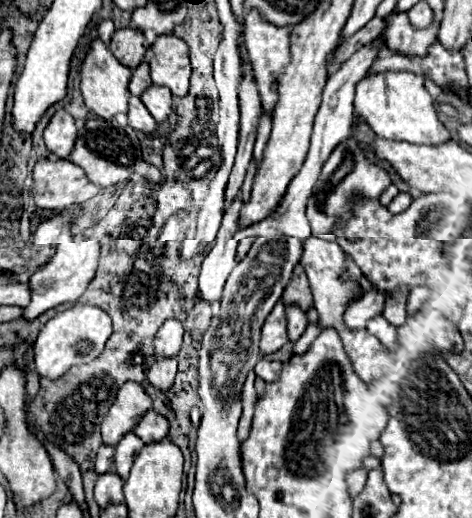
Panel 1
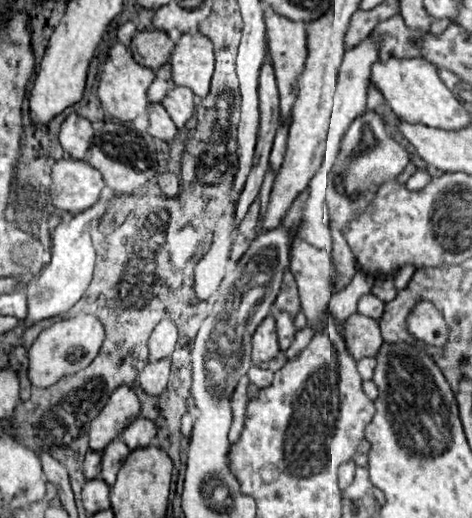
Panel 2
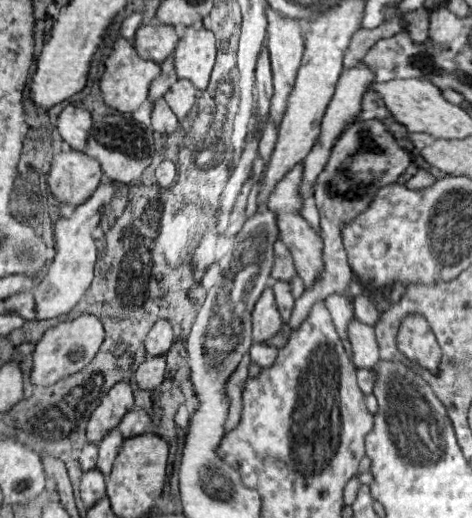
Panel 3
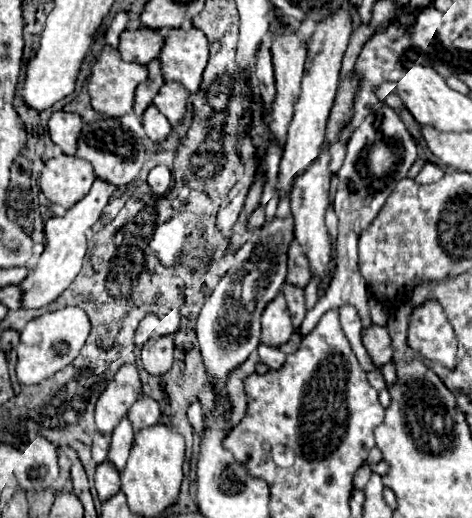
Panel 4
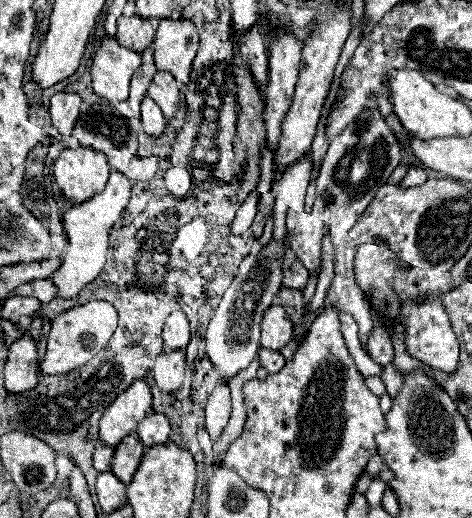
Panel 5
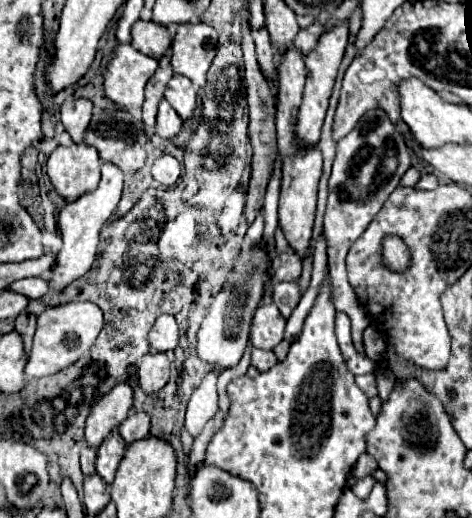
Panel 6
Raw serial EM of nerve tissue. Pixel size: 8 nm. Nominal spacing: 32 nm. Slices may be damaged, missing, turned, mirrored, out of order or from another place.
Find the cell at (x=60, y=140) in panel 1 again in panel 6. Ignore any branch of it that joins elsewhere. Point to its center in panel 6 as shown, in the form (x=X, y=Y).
(x=77, y=114)

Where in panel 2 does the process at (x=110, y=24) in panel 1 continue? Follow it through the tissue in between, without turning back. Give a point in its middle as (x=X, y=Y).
(x=126, y=35)

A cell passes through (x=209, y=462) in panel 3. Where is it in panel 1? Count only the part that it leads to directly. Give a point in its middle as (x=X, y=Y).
(x=225, y=513)

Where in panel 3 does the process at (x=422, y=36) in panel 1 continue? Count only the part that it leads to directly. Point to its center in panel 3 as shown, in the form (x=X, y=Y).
(x=416, y=23)

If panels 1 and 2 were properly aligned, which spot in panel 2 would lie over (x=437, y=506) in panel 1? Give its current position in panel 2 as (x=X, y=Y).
(x=418, y=504)

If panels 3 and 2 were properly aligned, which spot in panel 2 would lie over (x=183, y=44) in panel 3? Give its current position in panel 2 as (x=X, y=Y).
(x=179, y=51)

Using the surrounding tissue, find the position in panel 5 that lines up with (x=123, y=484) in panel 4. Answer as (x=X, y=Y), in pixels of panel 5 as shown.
(x=129, y=496)

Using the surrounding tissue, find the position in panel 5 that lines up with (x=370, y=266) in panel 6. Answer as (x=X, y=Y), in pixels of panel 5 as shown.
(x=377, y=270)

